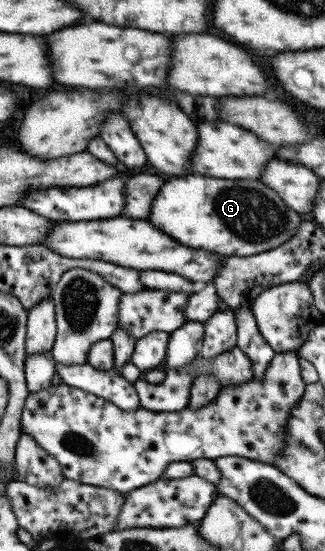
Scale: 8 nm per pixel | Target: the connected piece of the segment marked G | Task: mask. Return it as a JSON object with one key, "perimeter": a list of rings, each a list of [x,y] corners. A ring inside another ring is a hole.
{"perimeter":[[[192,174],[166,181],[158,189],[156,197],[152,199],[150,215],[148,215],[148,223],[152,223],[162,233],[170,235],[180,245],[214,251],[222,256],[235,255],[238,257],[262,253],[278,247],[294,235],[300,222],[298,213],[284,205],[278,194],[259,180],[218,180],[197,174],[196,177]]]}

